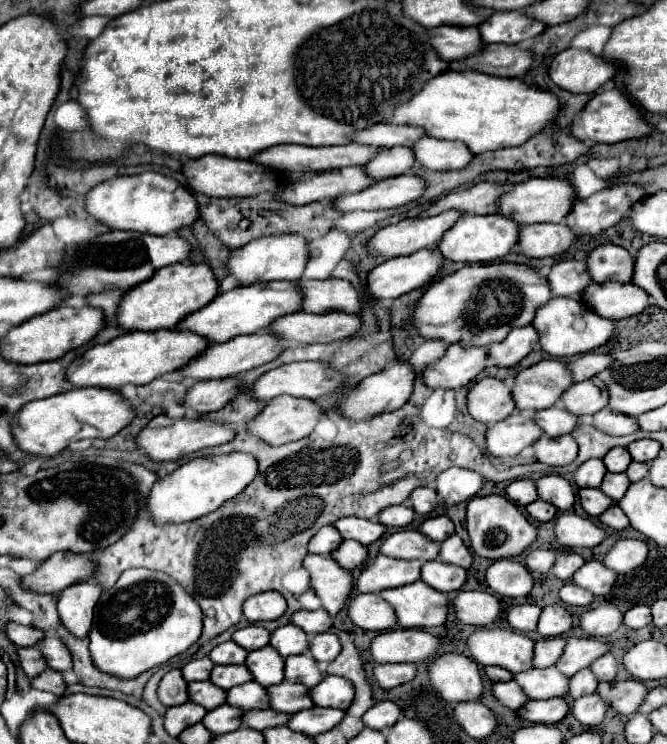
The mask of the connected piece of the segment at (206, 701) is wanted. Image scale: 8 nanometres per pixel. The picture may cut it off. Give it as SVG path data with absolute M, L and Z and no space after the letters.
M206 680L206 682L190 682L188 684L188 694L190 694L192 702L204 706L206 710L214 710L214 708L218 708L218 706L222 706L226 702L226 692L220 690L210 680Z

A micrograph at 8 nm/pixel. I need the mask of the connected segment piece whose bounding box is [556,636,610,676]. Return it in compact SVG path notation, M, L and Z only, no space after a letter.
M568 638L568 644L564 648L564 654L560 662L556 662L556 668L564 672L566 676L574 676L578 670L588 668L592 660L608 654L610 648L608 644L596 640L596 638Z

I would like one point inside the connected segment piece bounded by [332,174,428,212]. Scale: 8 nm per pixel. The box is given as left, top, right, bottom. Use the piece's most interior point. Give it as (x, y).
(391, 192)

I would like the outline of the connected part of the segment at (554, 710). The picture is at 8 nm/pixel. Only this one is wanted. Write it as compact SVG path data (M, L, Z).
M562 698L556 700L530 700L518 714L530 722L538 724L556 724L568 714L568 704Z

